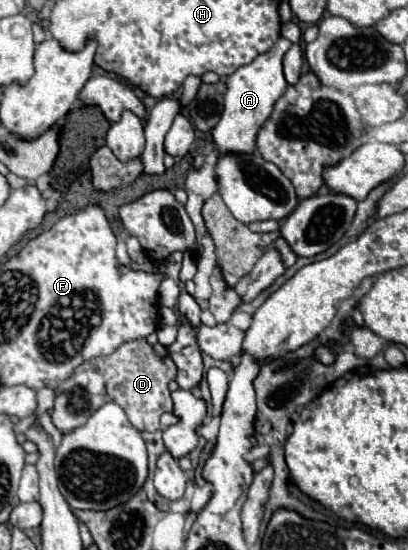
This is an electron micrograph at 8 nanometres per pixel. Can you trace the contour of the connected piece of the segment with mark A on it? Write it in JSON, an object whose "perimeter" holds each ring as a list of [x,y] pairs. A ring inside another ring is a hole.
{"perimeter":[[[278,38],[276,44],[256,56],[250,64],[240,66],[234,74],[228,76],[228,92],[224,96],[224,112],[216,128],[212,130],[212,140],[220,152],[224,154],[252,154],[256,150],[256,134],[264,126],[264,122],[270,118],[276,100],[284,94],[286,90],[286,80],[282,78],[282,56],[286,50],[292,46],[290,40]]]}

